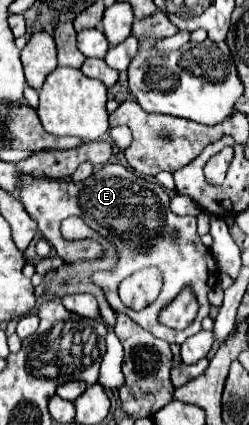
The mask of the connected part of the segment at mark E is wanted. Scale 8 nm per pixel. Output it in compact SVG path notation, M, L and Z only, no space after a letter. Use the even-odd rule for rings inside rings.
M105 164L103 174L93 174L83 184L71 184L71 180L61 180L61 182L45 180L45 178L33 180L31 176L21 176L19 198L25 206L25 210L31 214L31 218L35 218L43 238L55 246L57 256L63 260L71 260L77 254L77 252L71 252L71 246L69 246L71 242L59 234L61 222L69 216L83 218L87 226L101 232L117 246L117 252L119 252L117 268L113 272L103 272L103 274L93 276L93 278L97 278L95 282L107 292L107 300L113 310L125 312L141 328L145 328L147 332L155 334L161 340L167 340L169 344L181 344L189 336L193 336L201 330L201 320L205 316L209 316L209 312L211 312L207 294L209 294L209 290L213 290L217 286L219 270L217 270L217 264L215 264L209 248L203 246L201 238L197 236L195 218L173 214L169 210L167 190L163 190L163 186L159 186L155 180L137 176L121 164ZM173 230L179 232L177 240L171 238ZM145 266L157 266L163 272L163 290L153 304L143 308L143 312L135 312L119 300L117 286L123 278L131 276L133 272L145 268ZM187 284L199 296L199 316L195 318L195 322L189 328L185 328L181 332L161 326L157 322L159 310L165 304L169 304L181 292L181 288Z

